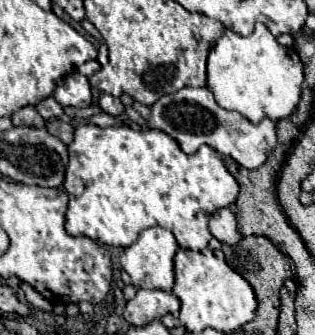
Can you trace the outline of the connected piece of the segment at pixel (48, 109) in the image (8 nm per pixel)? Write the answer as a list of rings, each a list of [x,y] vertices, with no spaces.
[[[49,96],[49,98],[41,100],[41,104],[37,104],[35,108],[37,108],[37,112],[41,112],[41,116],[45,116],[45,120],[51,120],[51,118],[61,118],[61,116],[65,114],[63,106],[61,106],[61,104],[59,104],[53,96]]]

